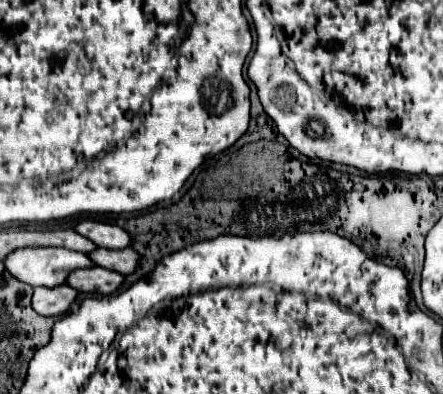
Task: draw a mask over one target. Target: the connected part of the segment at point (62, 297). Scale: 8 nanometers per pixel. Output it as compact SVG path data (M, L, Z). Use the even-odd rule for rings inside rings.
M62 285L54 289L36 287L32 297L32 307L40 315L64 315L70 311L76 297L78 297L78 291L70 285Z

